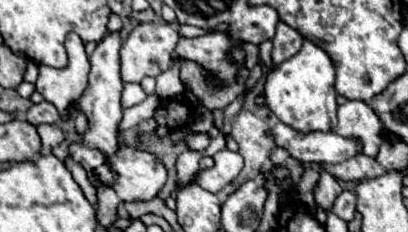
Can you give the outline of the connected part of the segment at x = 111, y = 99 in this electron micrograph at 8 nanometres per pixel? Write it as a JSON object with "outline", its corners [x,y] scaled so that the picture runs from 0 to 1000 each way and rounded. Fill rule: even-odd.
{"outline":[[[292,134],[282,142],[262,142],[238,211],[228,220],[223,254],[223,315],[218,315],[218,375],[208,384],[203,418],[194,427],[194,478],[203,478],[218,513],[218,556],[203,582],[208,625],[218,634],[238,634],[248,642],[257,668],[277,668],[287,651],[292,625],[292,591],[287,591],[287,539],[297,522],[301,496],[301,461],[292,444],[297,427],[297,384],[301,384],[301,349],[292,323],[292,211],[297,211],[297,159]]]}

